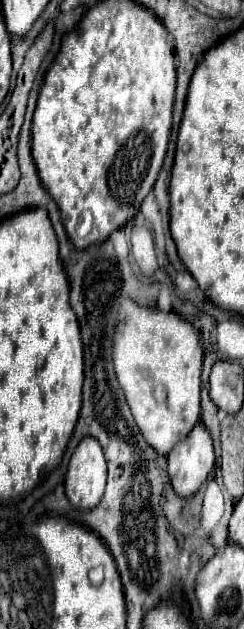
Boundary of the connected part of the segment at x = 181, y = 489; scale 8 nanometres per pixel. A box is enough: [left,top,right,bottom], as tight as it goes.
[167,422,213,498]

